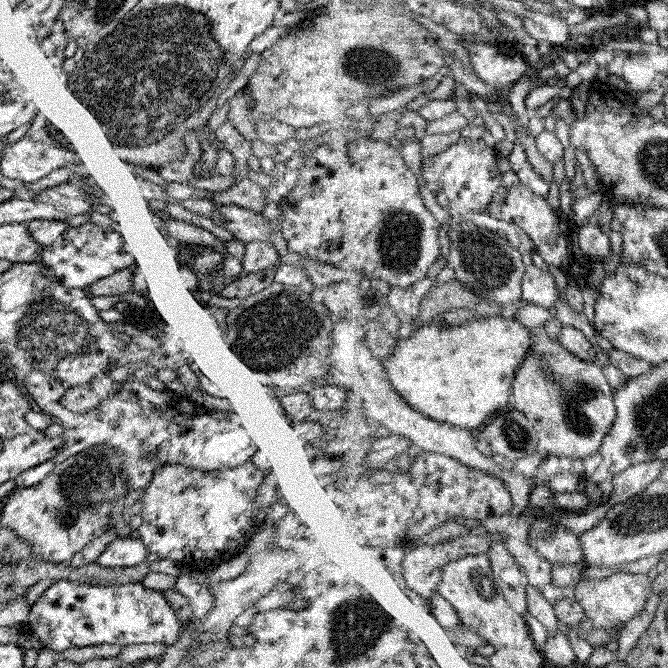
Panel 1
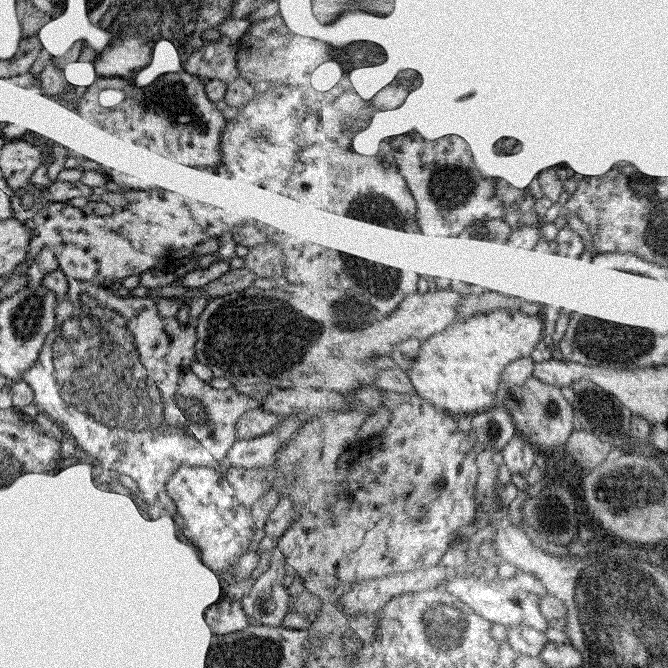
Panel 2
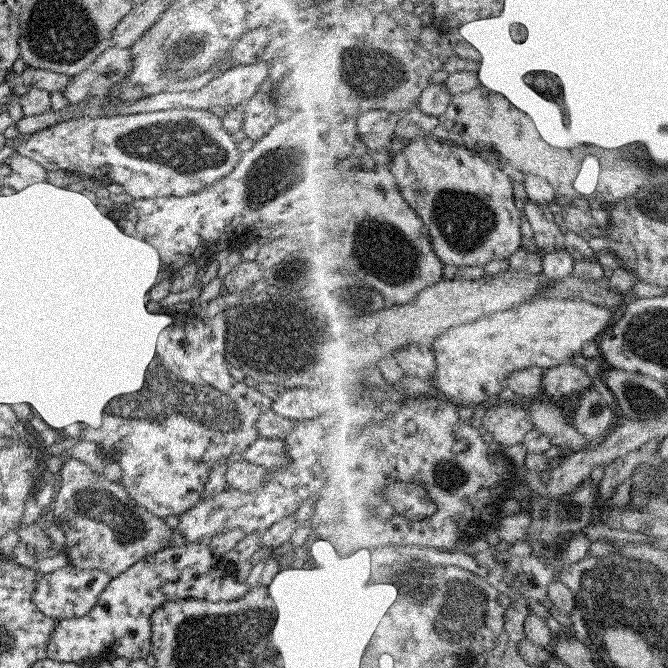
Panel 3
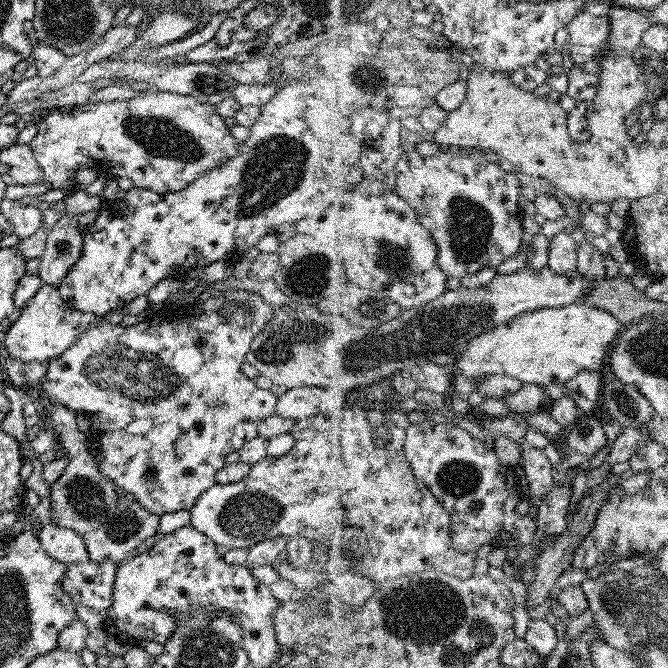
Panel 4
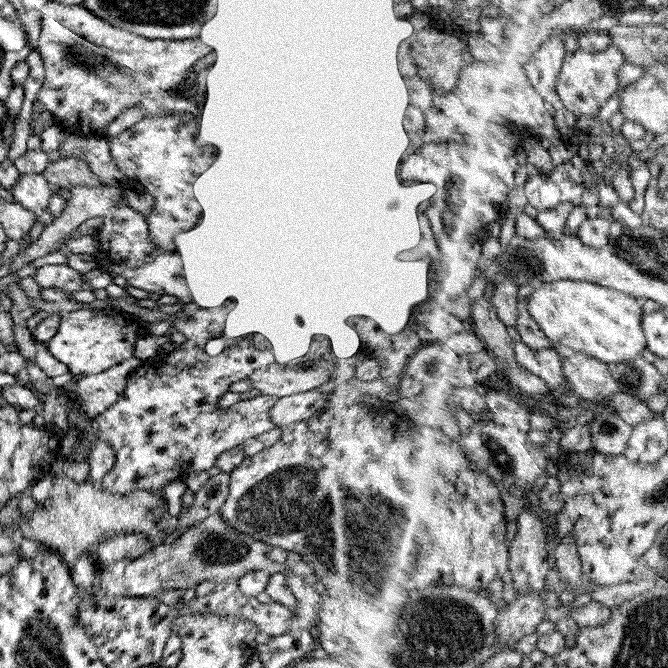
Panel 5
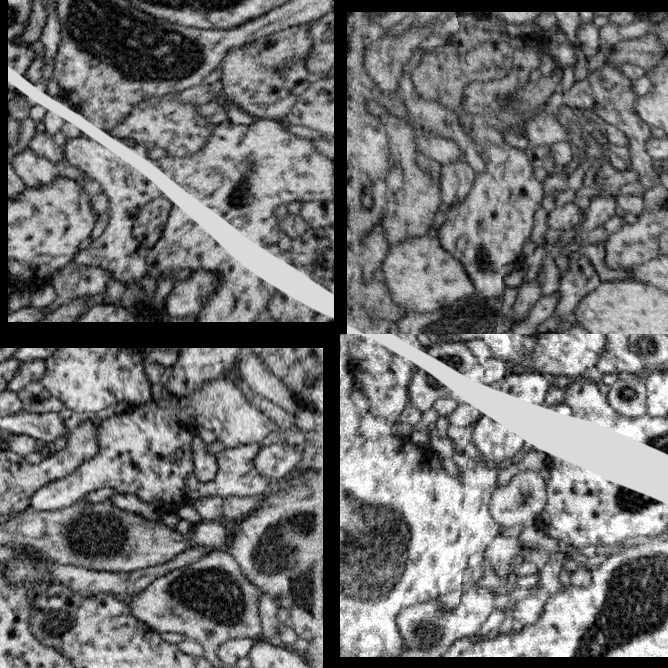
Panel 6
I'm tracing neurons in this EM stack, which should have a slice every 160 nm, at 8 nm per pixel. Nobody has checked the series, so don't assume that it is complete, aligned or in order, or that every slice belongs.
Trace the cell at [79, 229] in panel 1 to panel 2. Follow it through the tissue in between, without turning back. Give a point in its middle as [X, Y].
[257, 154]

